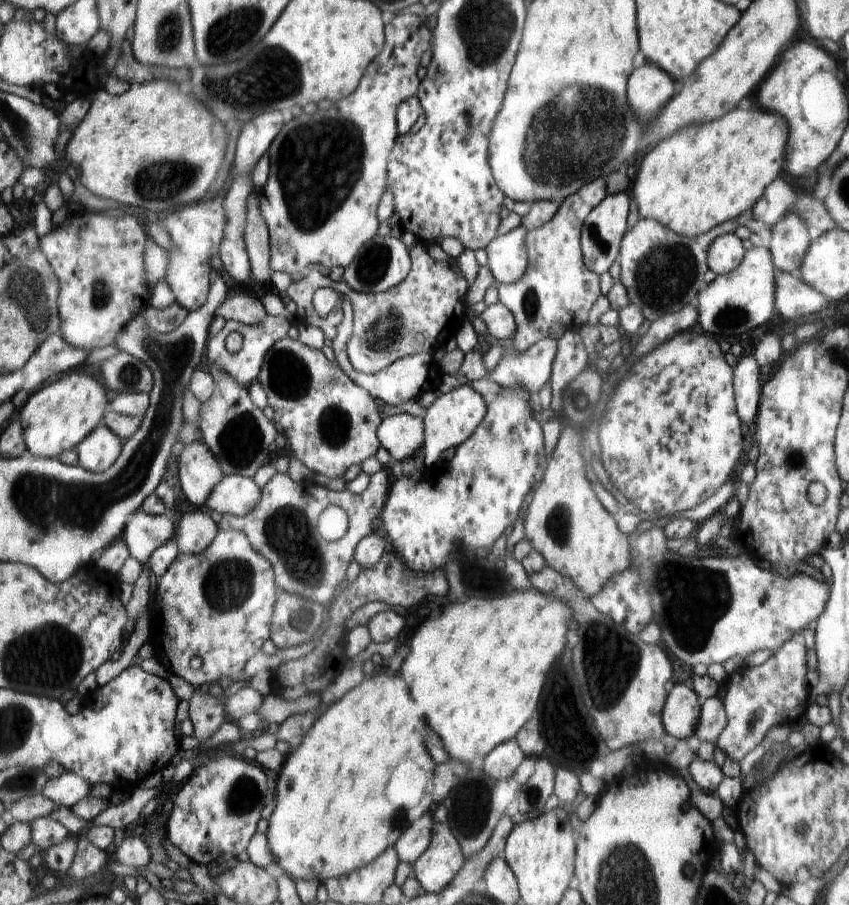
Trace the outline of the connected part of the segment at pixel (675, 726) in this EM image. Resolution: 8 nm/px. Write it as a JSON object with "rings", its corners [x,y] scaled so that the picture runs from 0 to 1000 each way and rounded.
{"rings":[[[796,756],[784,771],[781,790],[784,810],[797,817],[815,813],[820,809],[820,791],[826,794],[820,767],[808,756]]]}

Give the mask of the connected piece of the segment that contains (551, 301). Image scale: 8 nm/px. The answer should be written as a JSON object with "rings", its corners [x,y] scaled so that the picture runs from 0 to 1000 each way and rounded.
{"rings":[[[713,193],[693,201],[681,212],[664,219],[645,248],[620,256],[623,294],[620,294],[618,305],[614,310],[591,314],[583,309],[588,334],[603,344],[609,354],[609,368],[601,382],[581,385],[572,389],[570,402],[575,412],[584,407],[594,393],[610,393],[641,373],[647,373],[650,358],[657,356],[667,366],[677,366],[691,356],[695,340],[707,329],[708,320],[706,305],[689,293],[688,278],[684,276],[684,251],[695,232],[700,232],[716,215]]]}

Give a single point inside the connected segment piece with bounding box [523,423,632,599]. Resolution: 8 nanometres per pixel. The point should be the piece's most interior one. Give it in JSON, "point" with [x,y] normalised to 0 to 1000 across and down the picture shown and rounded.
{"point":[665,576]}

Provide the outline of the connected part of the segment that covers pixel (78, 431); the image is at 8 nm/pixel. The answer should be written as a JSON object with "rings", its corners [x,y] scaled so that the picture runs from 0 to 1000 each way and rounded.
{"rings":[[[94,407],[80,410],[51,425],[34,436],[24,455],[32,498],[45,506],[66,507],[71,499],[88,496],[114,474],[115,466],[122,460],[125,446],[127,442],[122,429],[108,415],[94,411]]]}

